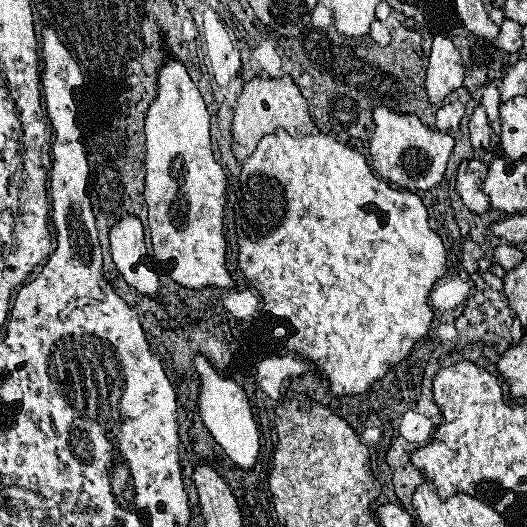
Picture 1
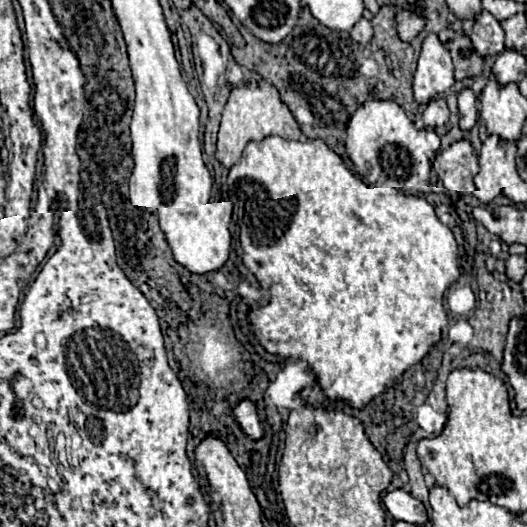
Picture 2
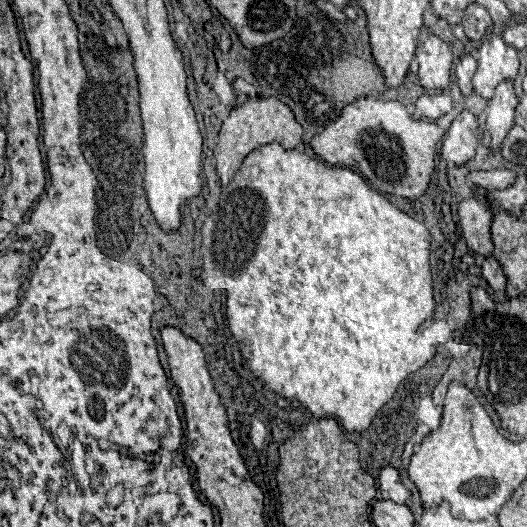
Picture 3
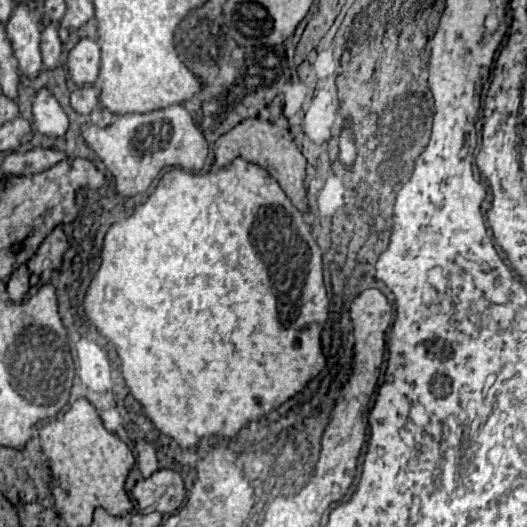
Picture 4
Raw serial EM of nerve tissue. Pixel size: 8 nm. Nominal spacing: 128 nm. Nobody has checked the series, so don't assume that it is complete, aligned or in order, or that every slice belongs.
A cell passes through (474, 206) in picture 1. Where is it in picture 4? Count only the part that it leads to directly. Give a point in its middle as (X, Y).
(47, 114)

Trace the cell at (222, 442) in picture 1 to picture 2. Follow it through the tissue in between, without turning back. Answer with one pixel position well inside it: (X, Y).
(245, 413)

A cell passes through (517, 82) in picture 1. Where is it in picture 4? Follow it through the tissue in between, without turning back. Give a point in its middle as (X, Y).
(0, 5)

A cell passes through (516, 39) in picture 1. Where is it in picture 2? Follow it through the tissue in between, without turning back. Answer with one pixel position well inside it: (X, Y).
(488, 37)

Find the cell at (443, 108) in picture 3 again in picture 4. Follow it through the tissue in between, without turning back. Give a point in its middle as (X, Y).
(83, 100)

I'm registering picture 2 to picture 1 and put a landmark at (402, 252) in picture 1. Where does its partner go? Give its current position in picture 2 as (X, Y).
(415, 251)

